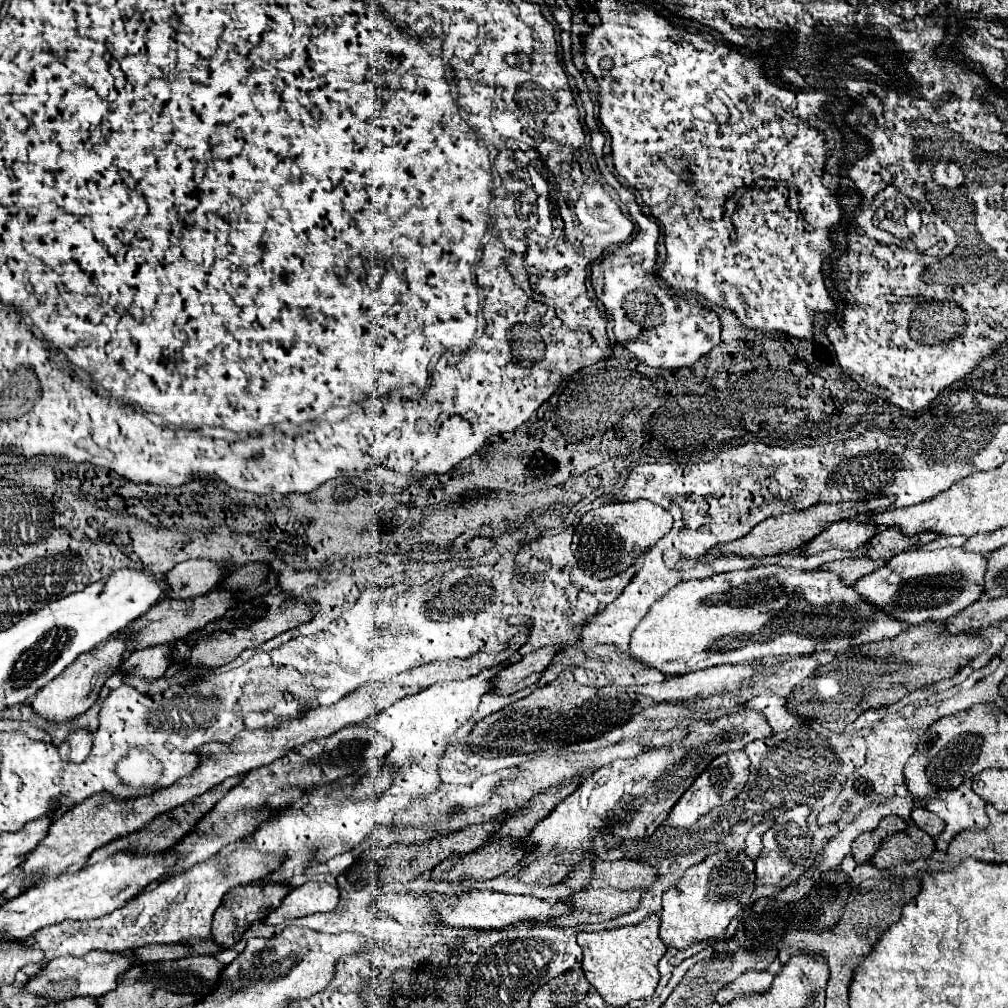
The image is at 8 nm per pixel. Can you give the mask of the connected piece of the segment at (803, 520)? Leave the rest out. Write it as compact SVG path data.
M877 498L877 500L863 500L863 502L839 502L839 504L815 504L803 512L793 512L793 514L781 514L775 518L767 518L765 522L757 524L747 536L723 544L723 546L715 546L715 550L711 550L711 554L705 554L703 558L699 558L699 562L707 564L713 562L717 556L743 556L743 558L761 558L761 556L771 556L771 554L783 554L783 552L791 552L799 546L803 546L805 542L809 542L811 538L815 538L821 530L825 530L827 526L831 526L833 522L839 522L843 518L851 518L875 508L887 508L889 500L887 498Z

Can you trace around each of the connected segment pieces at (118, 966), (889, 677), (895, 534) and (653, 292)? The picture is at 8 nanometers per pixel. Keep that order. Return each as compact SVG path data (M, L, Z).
M89 952L83 958L75 956L63 956L51 960L47 966L43 966L37 974L33 974L25 982L25 990L31 994L37 994L49 1002L53 1000L69 1000L77 996L87 996L99 998L117 986L117 976L123 974L129 966L133 966L135 960L125 956L125 954L113 954L113 952Z
M925 622L909 626L897 638L855 646L843 654L835 654L829 664L823 664L799 682L787 696L787 710L799 718L807 718L823 724L827 730L841 732L845 724L853 722L869 708L893 704L905 694L931 684L941 678L951 678L971 658L981 654L987 642L975 636L943 634L943 624Z
M885 528L879 534L875 534L875 538L871 538L871 542L867 542L865 546L865 556L867 558L891 558L891 554L899 554L907 548L917 548L921 544L919 536L905 536L899 534L899 530L895 528Z
M627 202L625 206L639 226L637 236L629 244L607 254L599 264L593 264L591 284L595 296L615 322L613 332L617 342L621 342L639 362L663 370L691 366L717 346L721 332L719 318L715 312L709 312L709 308L696 308L686 297L677 298L671 290L663 288L655 276L659 226L645 218L635 202Z

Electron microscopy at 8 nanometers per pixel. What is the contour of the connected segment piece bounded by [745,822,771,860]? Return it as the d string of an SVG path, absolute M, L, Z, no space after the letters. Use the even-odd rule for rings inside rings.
M761 822L761 824L757 824L751 832L749 832L749 836L747 836L747 846L745 846L745 854L747 856L751 856L751 860L757 860L757 856L761 854L761 838L763 838L763 834L767 832L771 828L771 822Z

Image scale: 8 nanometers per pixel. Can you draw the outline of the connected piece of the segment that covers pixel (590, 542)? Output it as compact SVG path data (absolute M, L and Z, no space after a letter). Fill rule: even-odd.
M633 500L621 504L603 504L585 512L575 526L571 538L571 552L585 570L593 570L597 578L611 578L625 572L633 558L639 558L645 550L655 546L673 526L673 518L661 506L649 500Z

